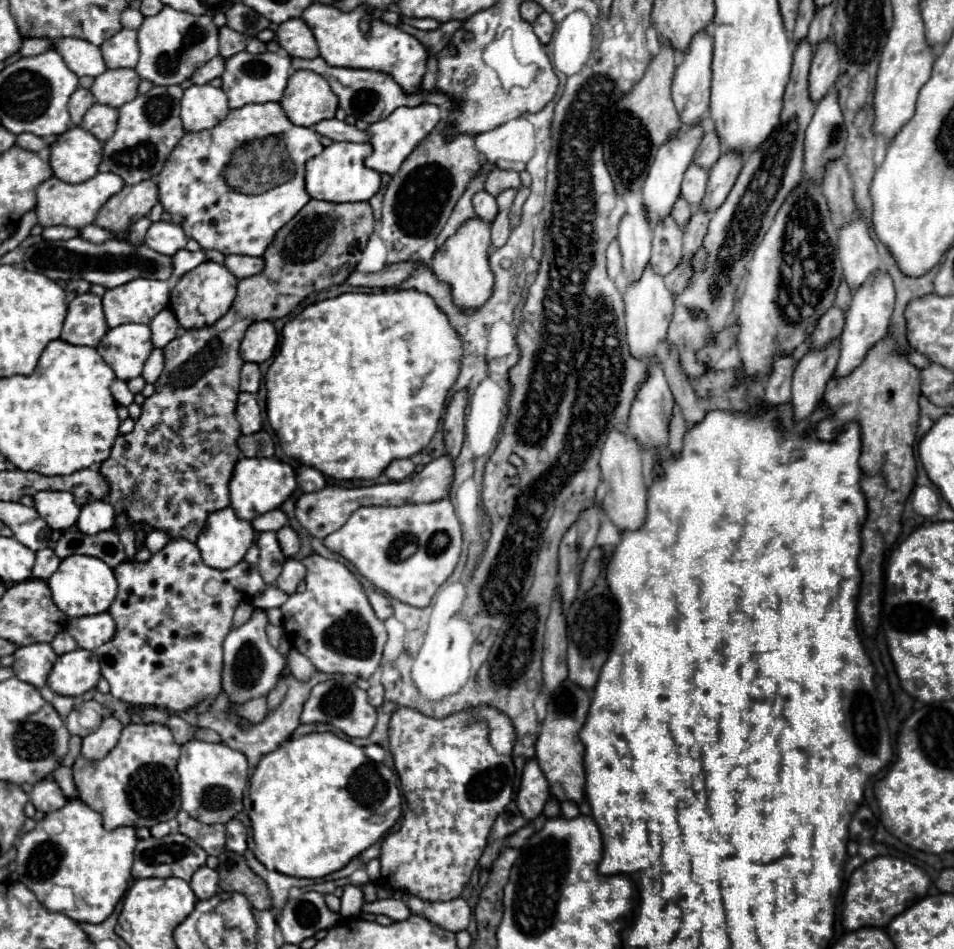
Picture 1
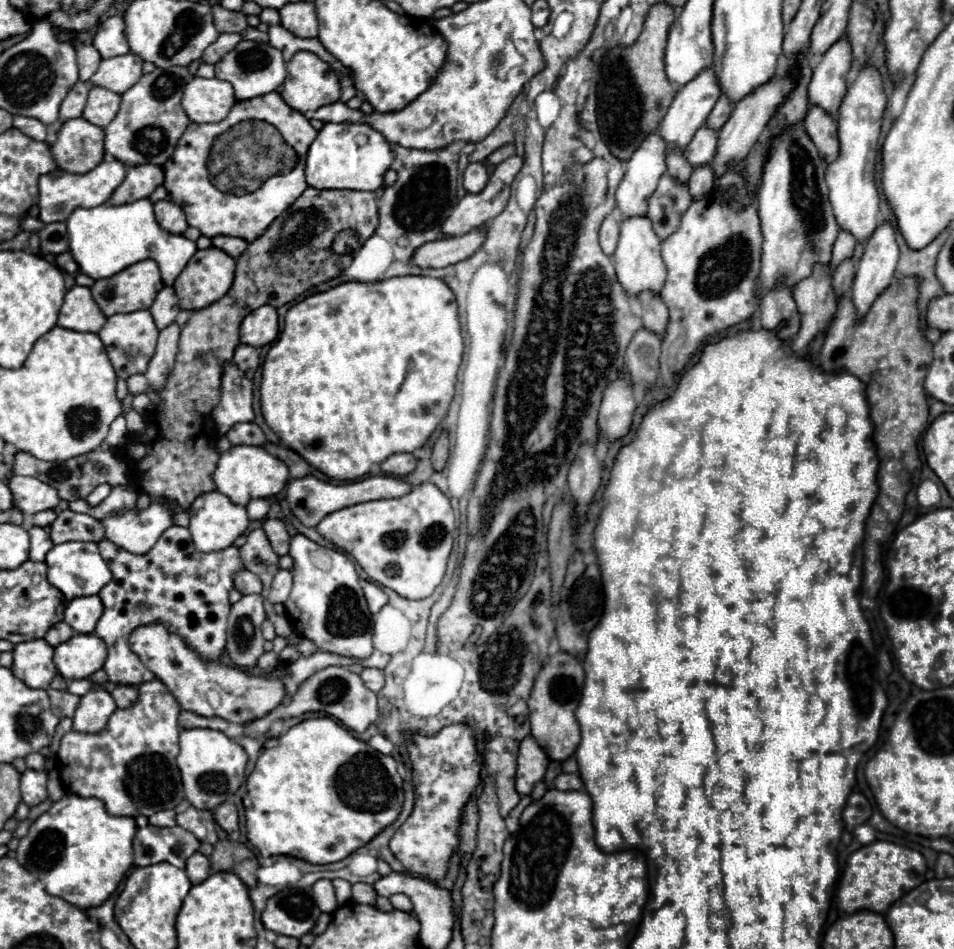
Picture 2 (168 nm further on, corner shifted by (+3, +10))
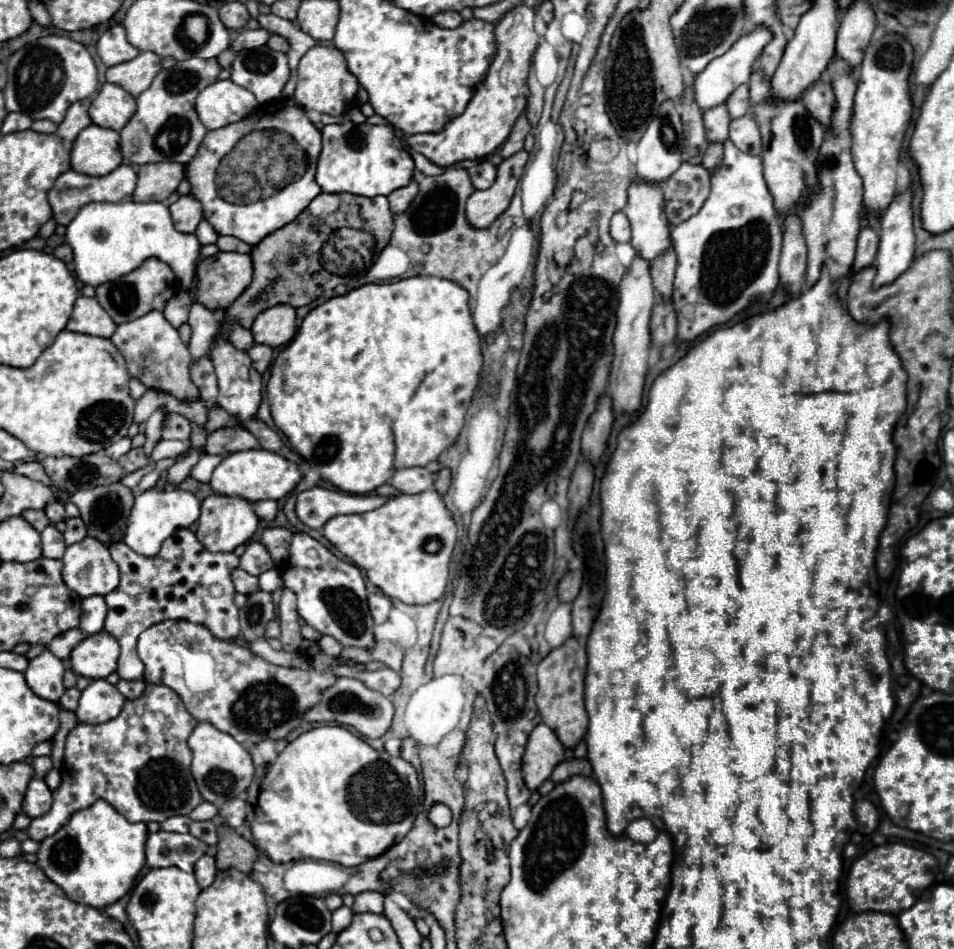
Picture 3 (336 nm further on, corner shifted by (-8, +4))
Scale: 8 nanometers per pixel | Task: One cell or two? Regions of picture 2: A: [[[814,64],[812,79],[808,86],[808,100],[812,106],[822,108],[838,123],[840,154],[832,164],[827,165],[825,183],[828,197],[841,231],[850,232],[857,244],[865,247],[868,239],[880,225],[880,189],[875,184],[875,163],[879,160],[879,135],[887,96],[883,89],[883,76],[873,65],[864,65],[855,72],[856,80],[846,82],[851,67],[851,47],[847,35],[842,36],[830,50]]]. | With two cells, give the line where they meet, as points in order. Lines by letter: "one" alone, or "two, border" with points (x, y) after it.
A: two, border (848, 83), (846, 93), (835, 116)

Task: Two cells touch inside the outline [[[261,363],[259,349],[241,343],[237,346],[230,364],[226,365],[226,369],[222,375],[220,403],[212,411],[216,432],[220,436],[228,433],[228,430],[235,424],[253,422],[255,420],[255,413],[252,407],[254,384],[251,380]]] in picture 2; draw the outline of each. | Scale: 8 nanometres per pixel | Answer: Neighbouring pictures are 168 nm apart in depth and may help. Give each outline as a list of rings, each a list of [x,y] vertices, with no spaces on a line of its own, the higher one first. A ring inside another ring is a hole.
[[[242,343],[237,346],[232,361],[246,375],[246,378],[251,380],[262,363],[259,349]]]
[[[233,364],[226,365],[222,375],[220,403],[212,411],[216,432],[221,435],[235,424],[253,422],[253,388],[251,379]]]

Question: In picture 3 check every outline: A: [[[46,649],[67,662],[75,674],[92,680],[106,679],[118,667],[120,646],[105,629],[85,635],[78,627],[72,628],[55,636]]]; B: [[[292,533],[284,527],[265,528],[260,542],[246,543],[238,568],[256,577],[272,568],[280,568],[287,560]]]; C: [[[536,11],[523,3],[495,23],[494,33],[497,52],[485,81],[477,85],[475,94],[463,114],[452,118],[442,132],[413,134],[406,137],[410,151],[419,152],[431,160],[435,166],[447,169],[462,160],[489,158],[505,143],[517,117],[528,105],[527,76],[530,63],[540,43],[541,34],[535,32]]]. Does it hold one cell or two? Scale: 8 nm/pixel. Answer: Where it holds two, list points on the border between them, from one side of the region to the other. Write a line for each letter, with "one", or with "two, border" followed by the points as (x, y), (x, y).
A: two, border (86, 635), (70, 652), (67, 661)
B: two, border (260, 542), (268, 554), (277, 566)
C: one

